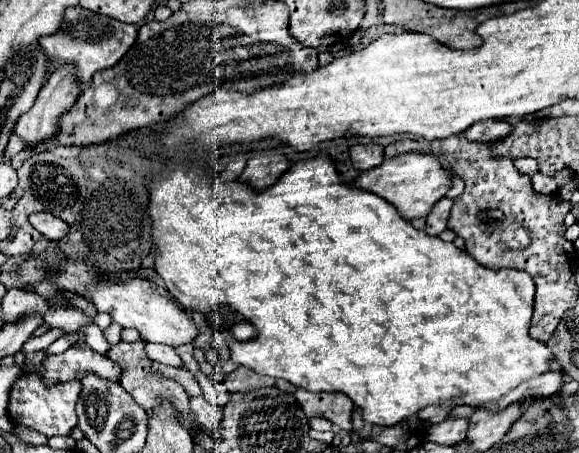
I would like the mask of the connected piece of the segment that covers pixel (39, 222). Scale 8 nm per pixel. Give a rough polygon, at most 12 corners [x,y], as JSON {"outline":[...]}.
{"outline":[[33,213],[29,223],[49,241],[69,233],[69,225],[51,213]]}

